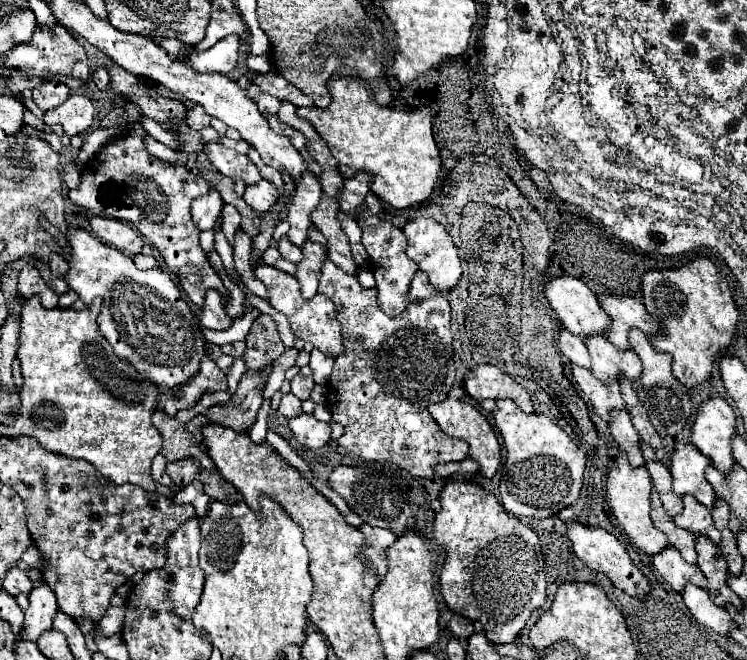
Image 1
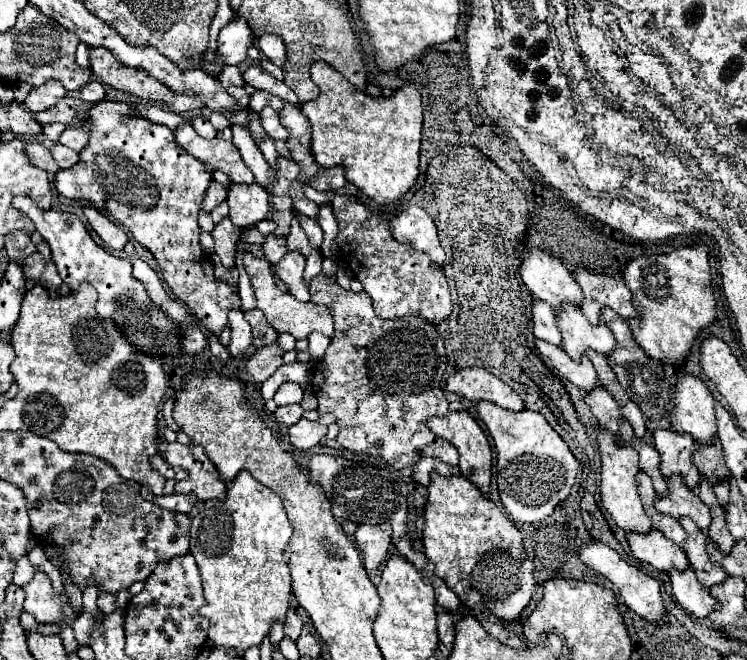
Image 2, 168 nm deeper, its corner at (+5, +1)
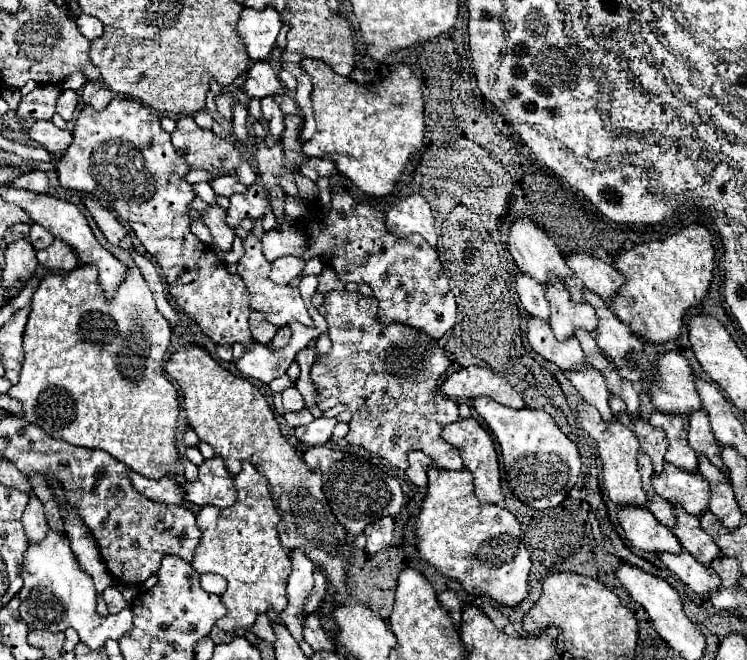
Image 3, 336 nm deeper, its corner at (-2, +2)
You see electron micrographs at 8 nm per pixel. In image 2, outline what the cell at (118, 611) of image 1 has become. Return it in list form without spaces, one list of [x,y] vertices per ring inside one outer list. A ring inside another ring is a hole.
[[[100,593],[100,597],[98,597],[98,607],[100,607],[100,611],[102,611],[104,615],[114,613],[114,611],[116,611],[114,601],[116,601],[114,595],[110,595],[110,593]]]

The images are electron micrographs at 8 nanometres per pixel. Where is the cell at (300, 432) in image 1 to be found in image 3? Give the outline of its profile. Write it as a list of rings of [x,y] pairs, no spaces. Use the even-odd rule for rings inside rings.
[[[317,418],[307,426],[299,426],[295,428],[295,436],[305,442],[307,446],[317,446],[317,444],[325,444],[331,438],[331,432],[337,424],[337,418]]]

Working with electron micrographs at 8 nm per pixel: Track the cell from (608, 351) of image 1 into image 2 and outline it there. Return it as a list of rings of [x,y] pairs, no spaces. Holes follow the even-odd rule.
[[[564,305],[558,313],[558,327],[564,337],[564,351],[580,361],[590,349],[602,355],[610,355],[616,349],[616,339],[606,325],[590,325],[590,321],[572,305]]]

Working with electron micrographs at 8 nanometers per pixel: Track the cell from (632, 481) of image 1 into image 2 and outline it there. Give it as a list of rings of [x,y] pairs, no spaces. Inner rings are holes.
[[[598,431],[598,445],[602,455],[602,483],[600,483],[600,495],[602,505],[614,519],[618,527],[622,527],[626,533],[648,533],[652,529],[650,517],[644,513],[638,489],[636,489],[636,475],[640,471],[638,467],[638,453],[636,449],[628,445],[618,445],[616,437],[608,431]]]

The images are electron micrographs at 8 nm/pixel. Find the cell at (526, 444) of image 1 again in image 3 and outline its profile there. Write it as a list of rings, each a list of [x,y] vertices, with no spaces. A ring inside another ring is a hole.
[[[475,398],[473,408],[495,434],[495,438],[501,446],[507,484],[519,496],[519,500],[523,500],[525,504],[529,504],[535,510],[559,506],[565,500],[567,492],[577,482],[582,463],[577,446],[559,430],[559,426],[553,422],[553,418],[543,410],[531,410],[531,408],[513,410],[513,408],[497,404],[491,398]],[[545,484],[547,484],[547,490],[549,488],[553,490],[551,494],[543,492]]]

